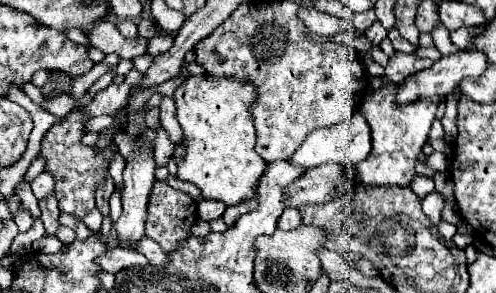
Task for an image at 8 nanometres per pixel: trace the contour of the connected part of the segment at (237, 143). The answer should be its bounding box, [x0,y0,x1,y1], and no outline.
[174,76,266,206]

